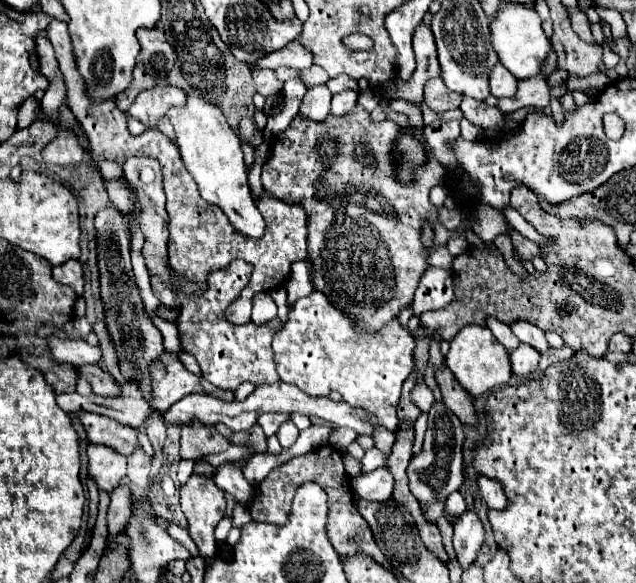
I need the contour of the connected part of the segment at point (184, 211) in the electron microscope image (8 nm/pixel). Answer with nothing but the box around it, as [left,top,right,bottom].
[48,19,306,323]

